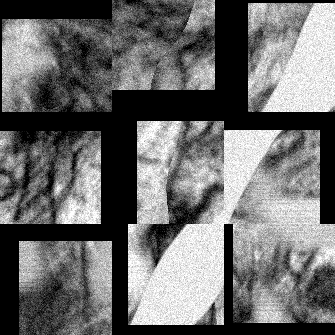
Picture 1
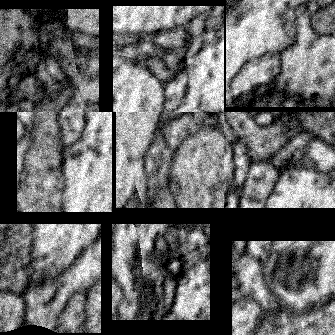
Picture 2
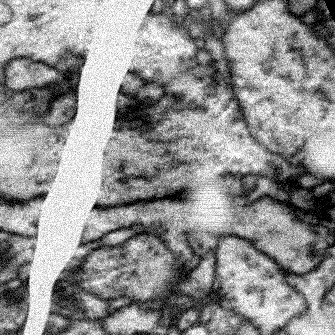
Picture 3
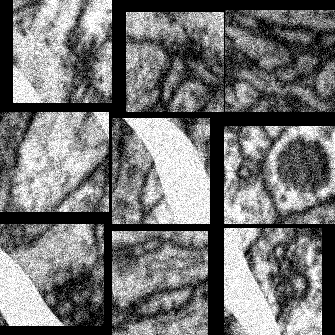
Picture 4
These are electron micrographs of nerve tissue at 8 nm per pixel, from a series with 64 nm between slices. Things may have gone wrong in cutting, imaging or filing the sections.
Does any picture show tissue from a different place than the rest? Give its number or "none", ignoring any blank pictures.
none

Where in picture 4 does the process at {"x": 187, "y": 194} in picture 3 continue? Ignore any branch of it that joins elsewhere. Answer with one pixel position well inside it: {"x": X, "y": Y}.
{"x": 329, "y": 78}

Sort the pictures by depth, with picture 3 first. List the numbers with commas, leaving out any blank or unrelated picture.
3, 2, 1, 4

